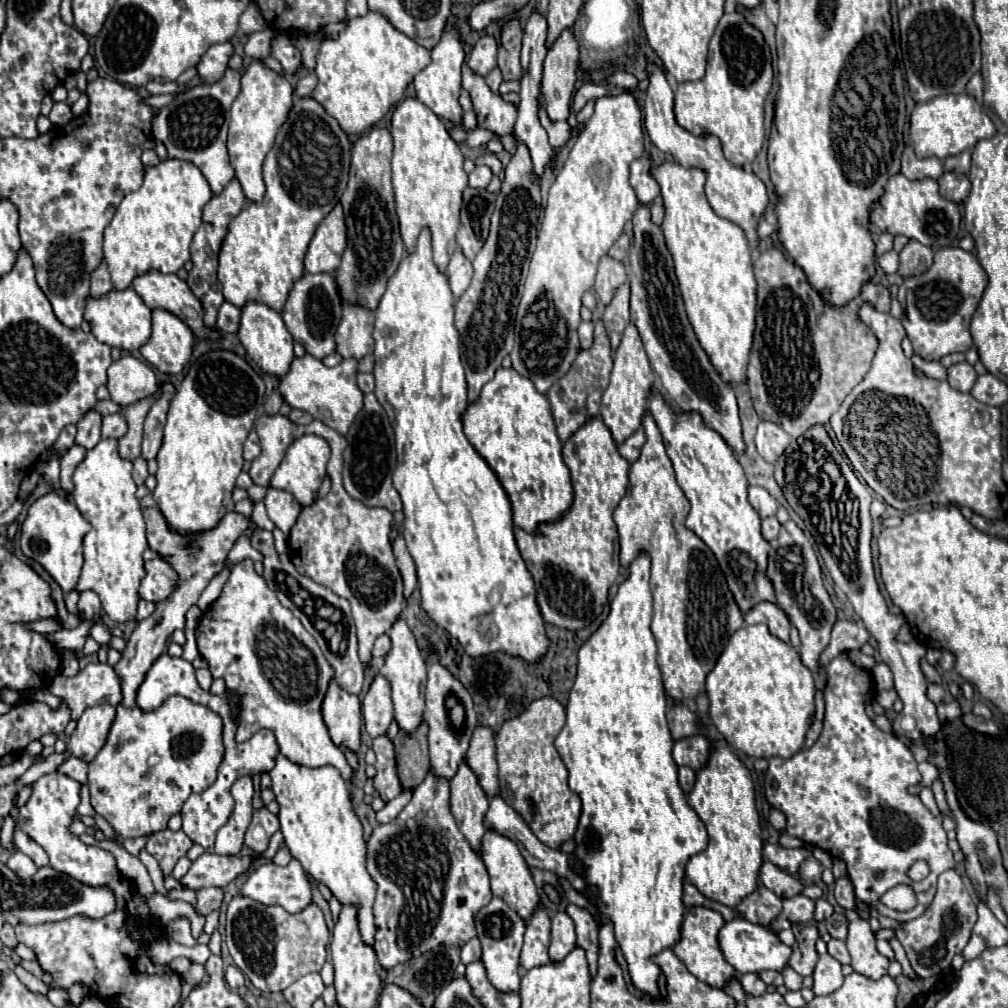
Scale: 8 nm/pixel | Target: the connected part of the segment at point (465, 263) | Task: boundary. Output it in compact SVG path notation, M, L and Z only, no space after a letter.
M456 250L448 264L448 282L454 298L460 298L464 294L464 290L470 286L470 280L472 280L472 264L460 250Z

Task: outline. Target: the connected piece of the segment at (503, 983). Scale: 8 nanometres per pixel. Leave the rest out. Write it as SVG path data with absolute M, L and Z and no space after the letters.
M498 896L492 898L488 906L484 906L476 914L476 930L478 940L482 942L482 964L486 968L488 980L500 992L518 992L520 988L520 950L524 938L524 920Z

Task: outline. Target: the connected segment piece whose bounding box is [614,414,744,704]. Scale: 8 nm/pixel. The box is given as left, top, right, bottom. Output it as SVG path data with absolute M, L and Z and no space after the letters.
M646 414L642 426L646 432L646 444L642 448L640 458L630 468L628 492L614 510L614 522L620 532L620 564L624 572L628 572L630 564L636 560L636 552L646 552L650 556L650 590L654 596L652 634L658 644L658 666L662 666L660 672L666 696L672 698L676 704L684 704L696 700L704 692L706 676L718 662L718 656L722 654L730 636L744 624L744 616L726 584L716 556L692 530L684 526L686 514L690 512L690 502L686 500L682 488L674 478L672 462L664 450L662 434L654 418Z

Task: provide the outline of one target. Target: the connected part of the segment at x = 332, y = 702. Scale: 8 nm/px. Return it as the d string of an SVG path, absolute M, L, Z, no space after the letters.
M332 680L322 704L322 714L332 742L338 748L342 746L350 748L350 752L356 754L360 748L360 726L362 726L358 696L344 692Z

